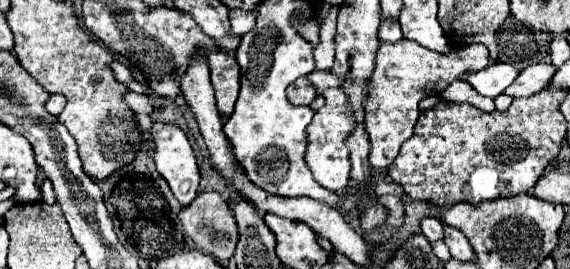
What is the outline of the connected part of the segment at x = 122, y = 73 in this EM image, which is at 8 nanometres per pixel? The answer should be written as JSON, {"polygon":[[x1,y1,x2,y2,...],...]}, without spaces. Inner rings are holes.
{"polygon":[[112,61,112,63,110,63,110,69,112,69,112,73,114,73,114,77,116,77,118,83,126,85,128,89,132,89,132,91,136,91,136,93,148,93,148,87,146,87,144,83,134,81,130,69,124,67,120,61]]}

